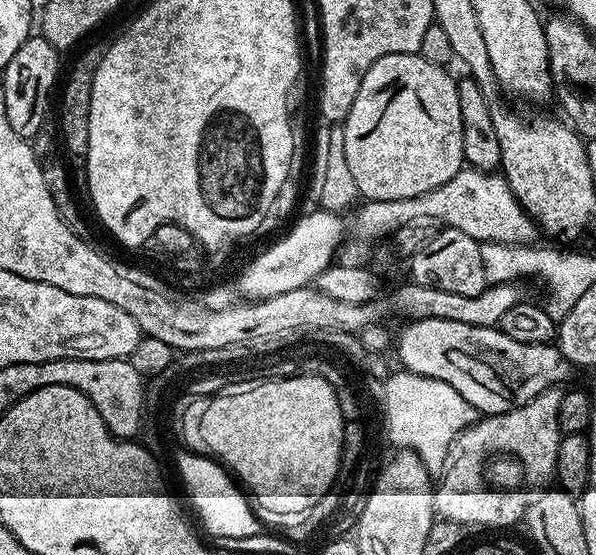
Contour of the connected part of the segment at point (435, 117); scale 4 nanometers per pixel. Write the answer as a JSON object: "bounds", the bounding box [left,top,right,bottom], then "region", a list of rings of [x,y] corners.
{"bounds":[344,53,465,201],"region":[[[420,53],[416,55],[384,55],[367,69],[363,81],[359,85],[359,93],[351,105],[344,121],[346,131],[346,141],[344,148],[346,150],[347,166],[351,169],[351,174],[355,177],[358,196],[364,197],[369,201],[403,201],[411,197],[419,197],[423,193],[433,191],[439,185],[451,181],[463,169],[465,163],[465,154],[463,153],[463,121],[461,120],[461,110],[459,109],[459,93],[457,92],[458,80],[452,79],[448,75],[445,67],[435,65],[427,61]]]}

